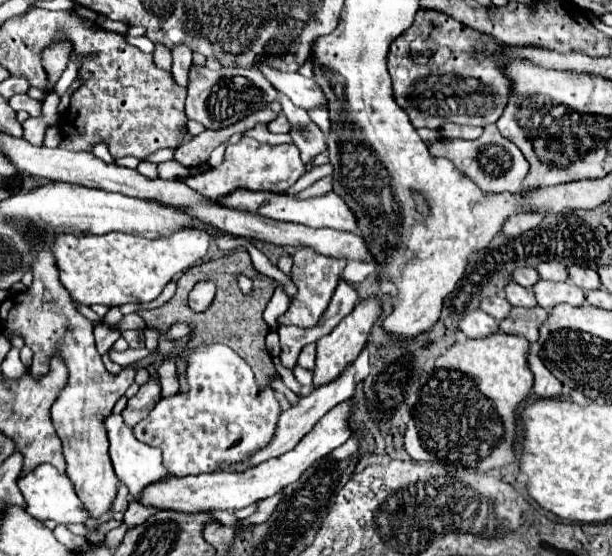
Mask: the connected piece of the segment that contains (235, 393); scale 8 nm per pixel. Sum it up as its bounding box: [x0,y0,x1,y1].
[134,344,280,476]

